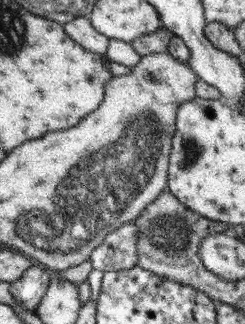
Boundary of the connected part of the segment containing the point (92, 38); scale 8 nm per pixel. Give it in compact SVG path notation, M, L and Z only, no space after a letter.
M76 16L73 19L61 22L65 35L81 48L93 53L104 54L108 38L93 29L87 16Z

